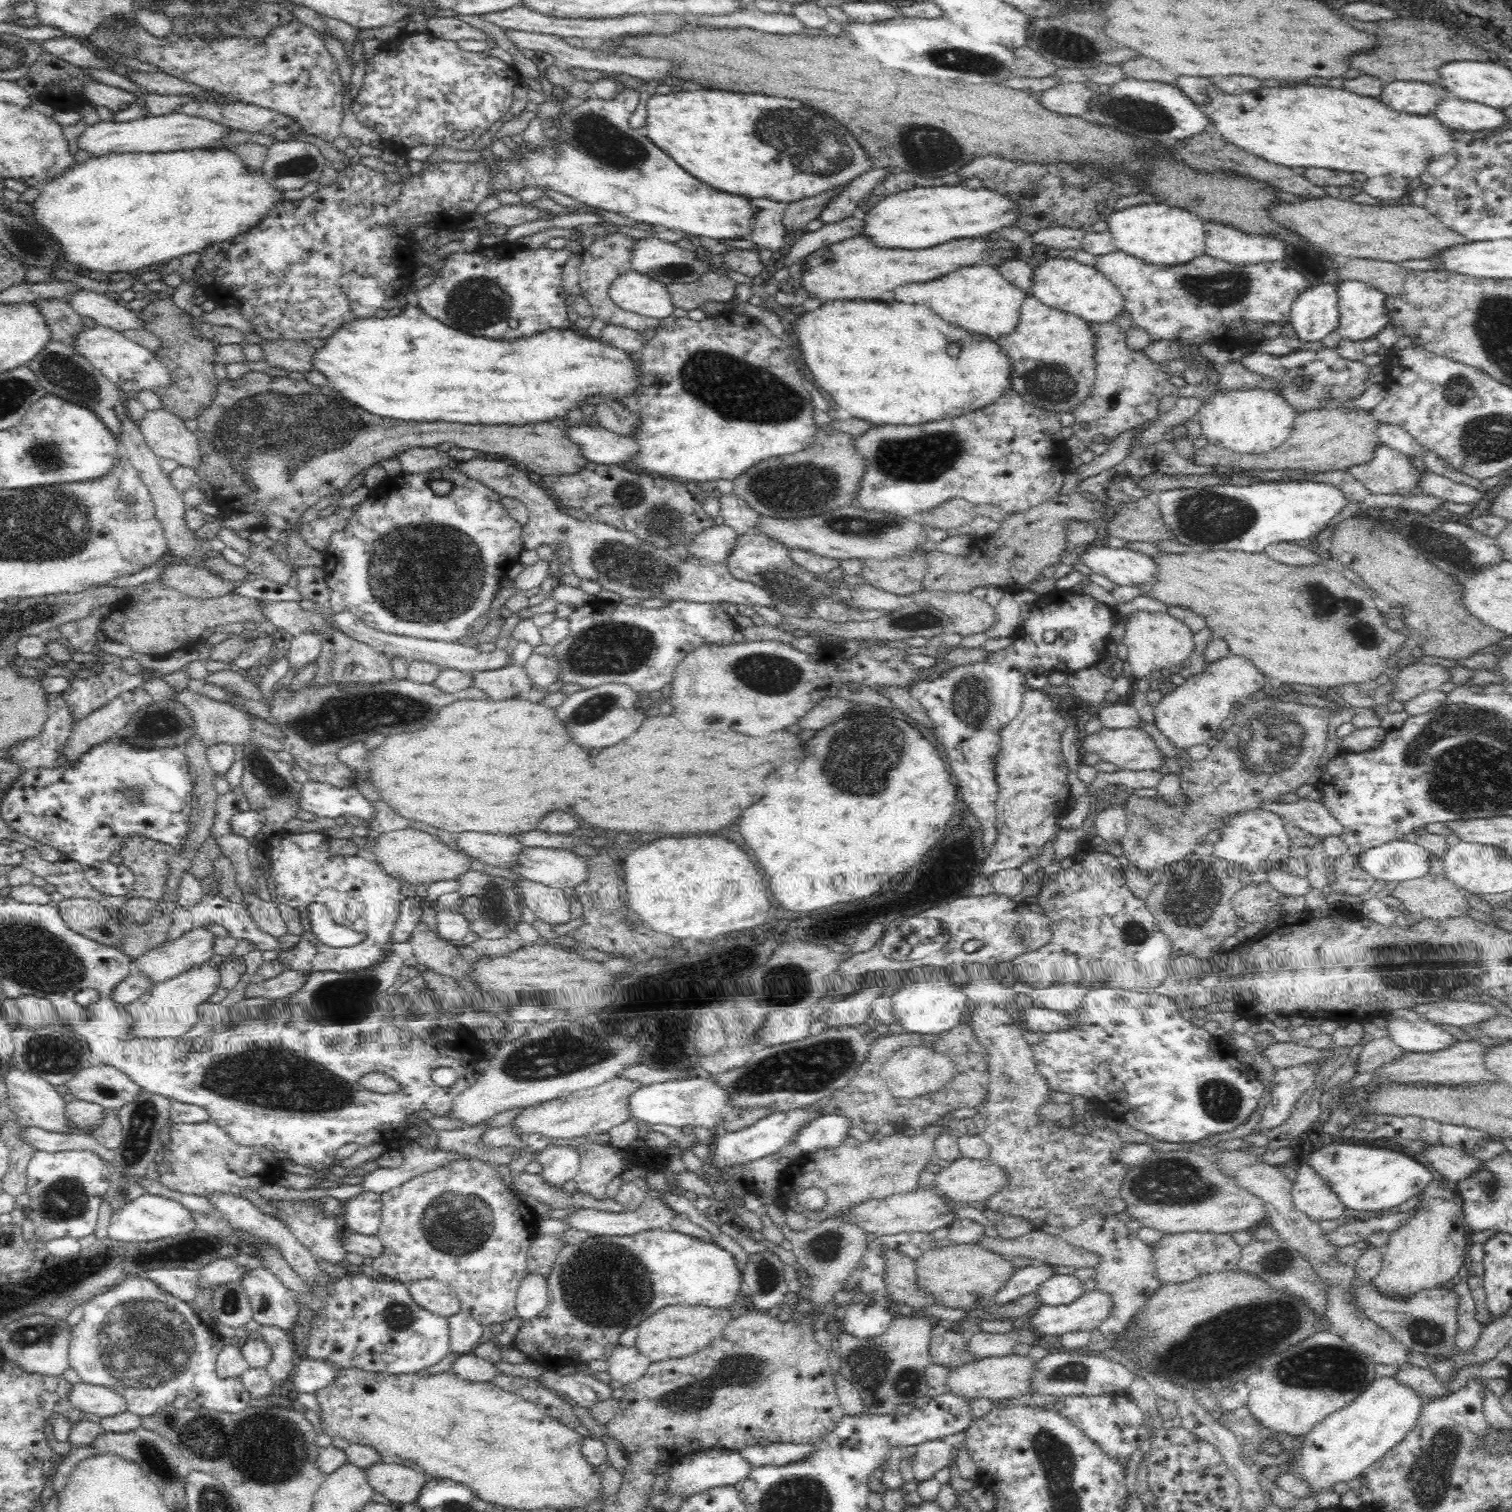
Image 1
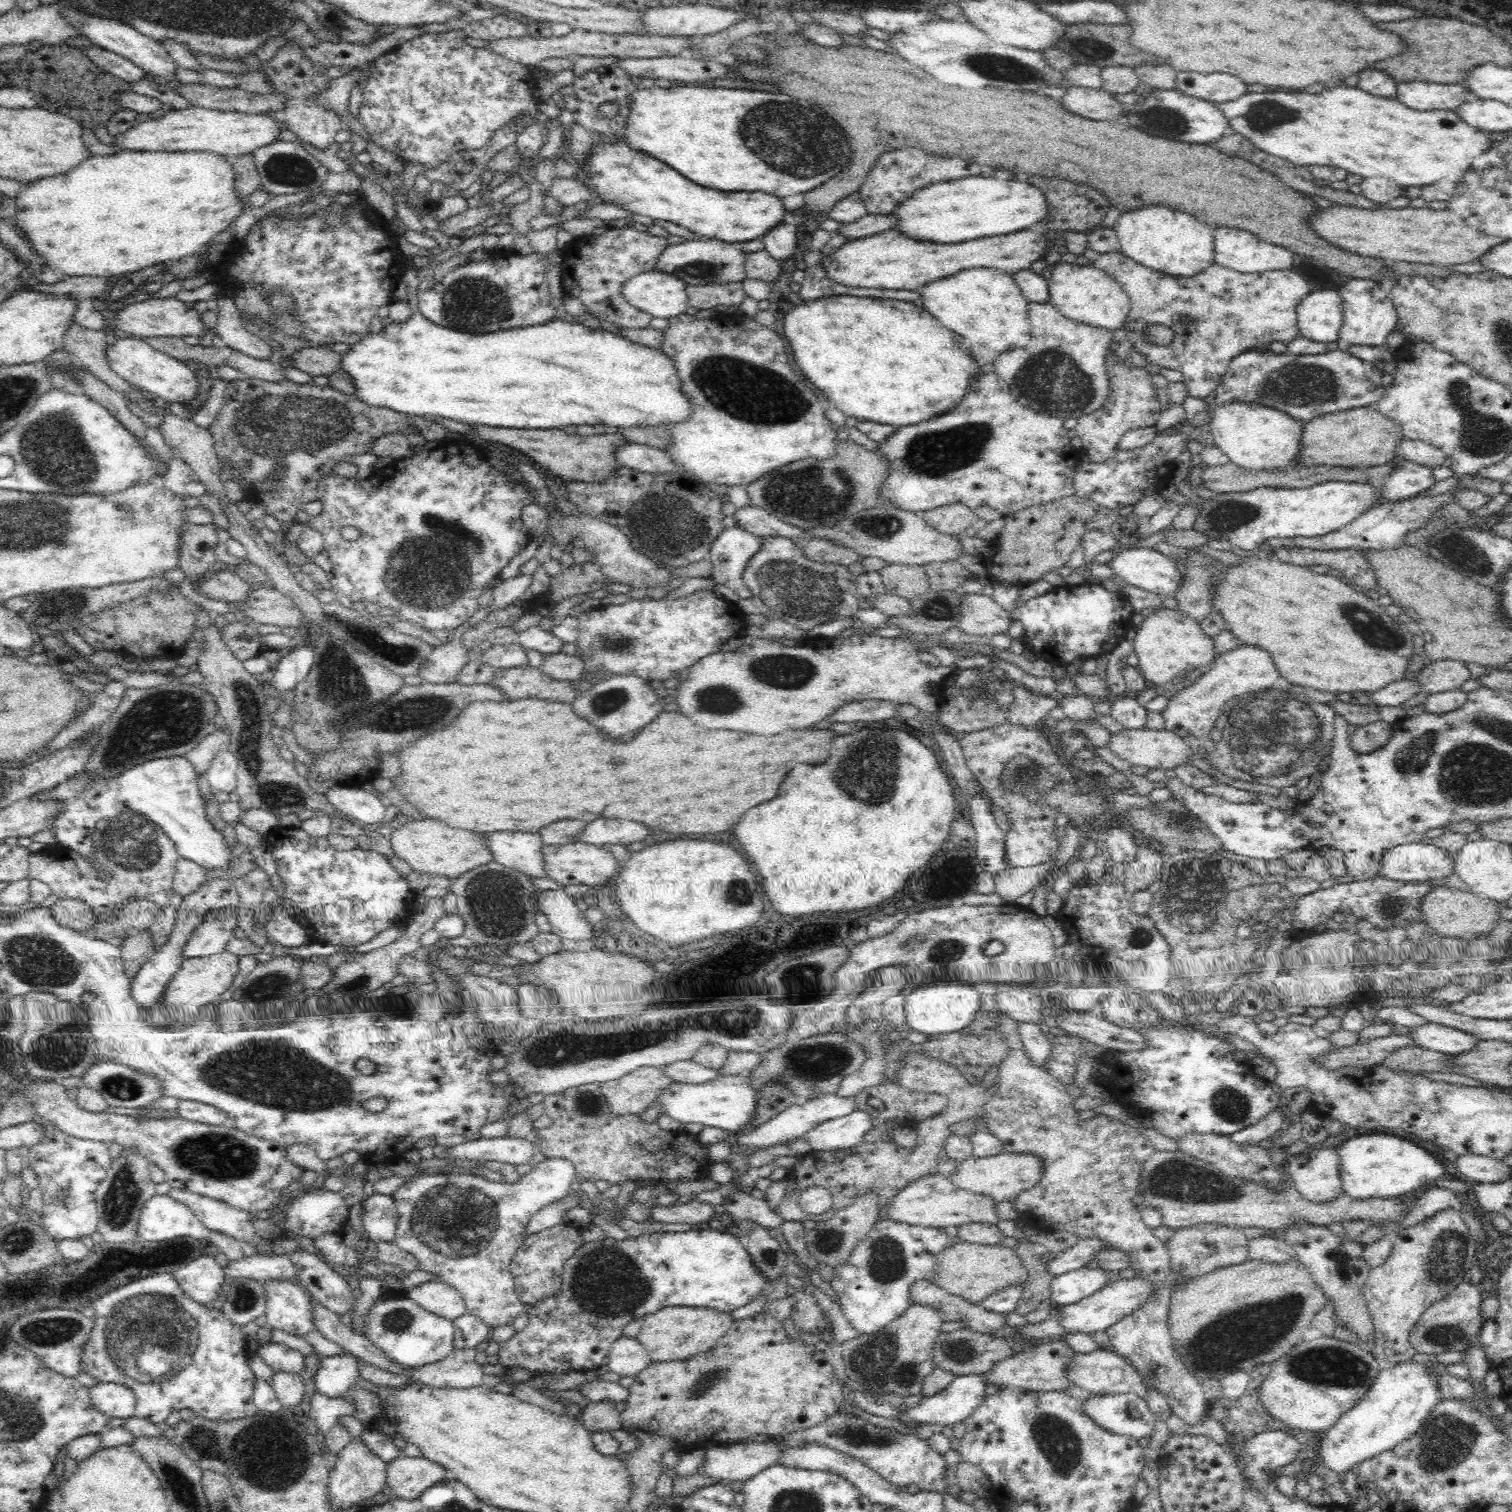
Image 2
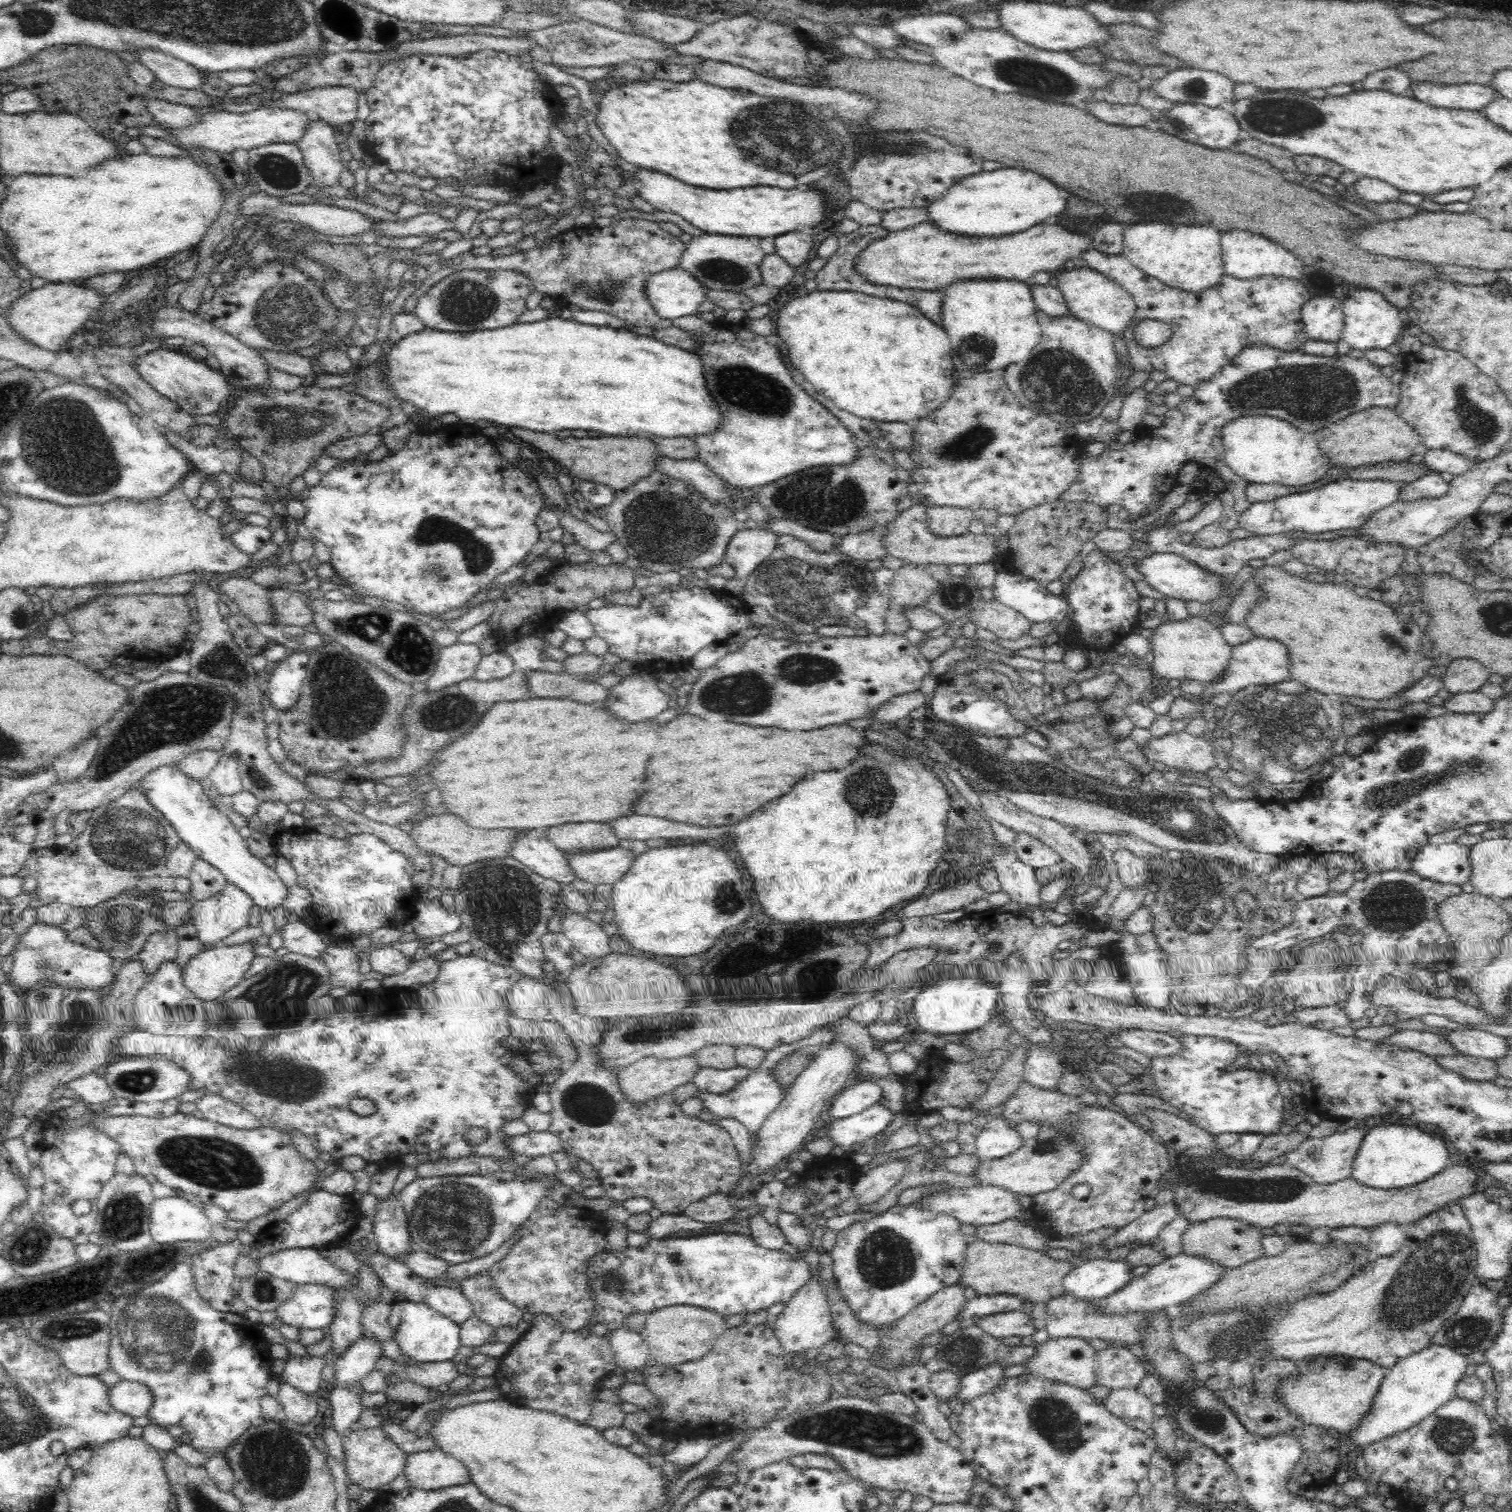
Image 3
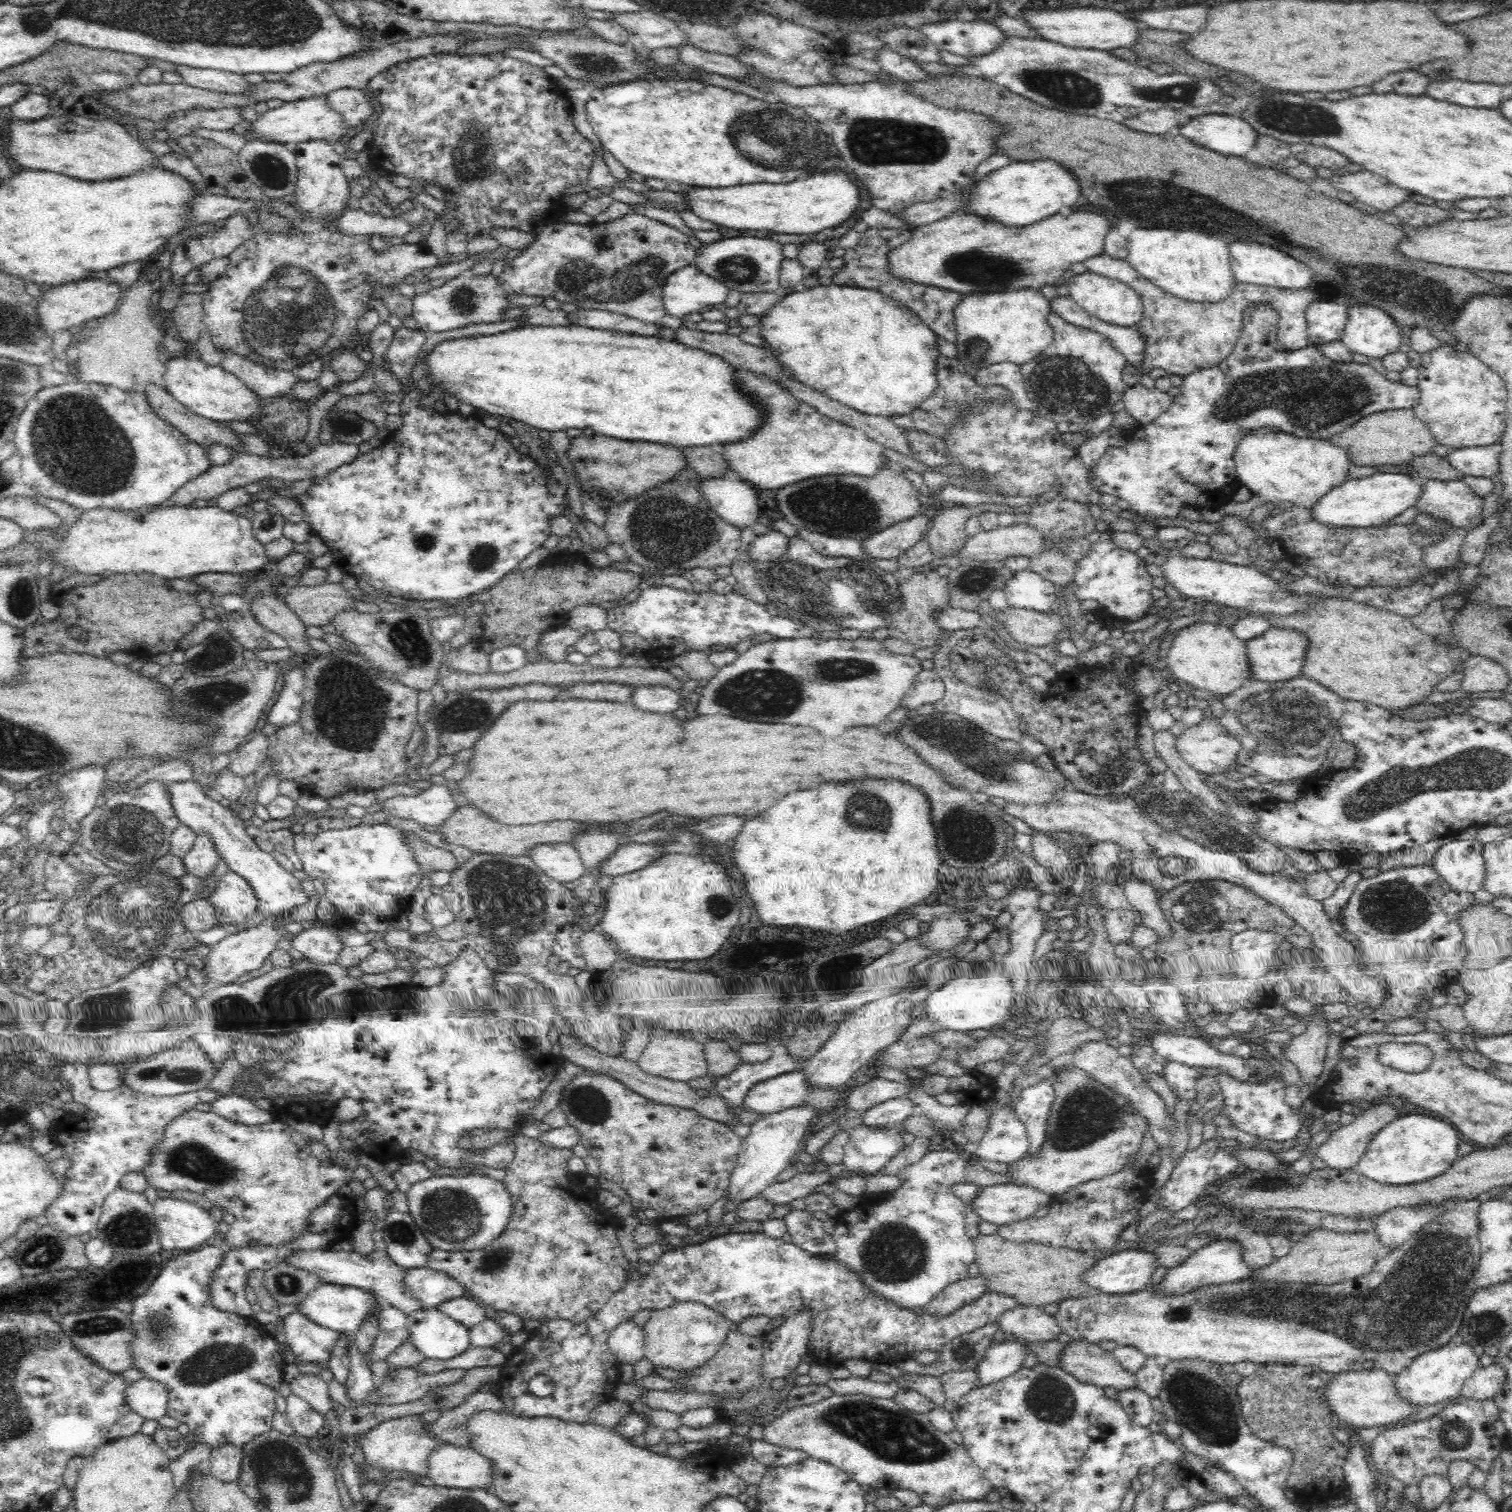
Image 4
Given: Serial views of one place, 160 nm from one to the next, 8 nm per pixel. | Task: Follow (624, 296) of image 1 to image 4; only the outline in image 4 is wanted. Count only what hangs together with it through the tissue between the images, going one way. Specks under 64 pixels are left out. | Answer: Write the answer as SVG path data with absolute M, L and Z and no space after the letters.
M689 265L672 272L662 286L665 314L683 320L687 314L704 311L726 300L728 287Z

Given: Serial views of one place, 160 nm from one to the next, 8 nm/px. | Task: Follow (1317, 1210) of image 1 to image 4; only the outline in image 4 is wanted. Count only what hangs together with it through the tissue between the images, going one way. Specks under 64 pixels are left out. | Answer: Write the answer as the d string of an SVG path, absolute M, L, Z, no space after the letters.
M1380 1101L1376 1105L1370 1105L1361 1116L1355 1117L1351 1124L1341 1126L1338 1130L1330 1133L1325 1142L1317 1148L1315 1156L1318 1157L1326 1168L1332 1170L1355 1170L1360 1158L1365 1154L1372 1136L1374 1136L1386 1124L1392 1122L1398 1116L1396 1103L1390 1105L1387 1101Z

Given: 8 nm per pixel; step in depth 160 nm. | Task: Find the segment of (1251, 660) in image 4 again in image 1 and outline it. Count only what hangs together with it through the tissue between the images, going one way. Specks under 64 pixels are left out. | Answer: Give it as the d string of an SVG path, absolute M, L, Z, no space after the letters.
M1228 654L1216 662L1205 664L1202 673L1191 675L1153 707L1154 724L1180 751L1187 752L1193 746L1208 744L1214 741L1220 724L1232 716L1240 701L1268 685L1269 680L1264 680L1262 674L1240 655Z

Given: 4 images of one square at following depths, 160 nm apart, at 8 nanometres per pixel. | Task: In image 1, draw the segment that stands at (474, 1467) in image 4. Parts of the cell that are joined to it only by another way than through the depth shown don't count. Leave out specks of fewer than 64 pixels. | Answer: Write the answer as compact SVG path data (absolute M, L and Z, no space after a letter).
M390 1461L369 1466L364 1475L368 1485L372 1487L372 1492L382 1494L386 1502L414 1502L426 1482L426 1478L414 1469Z

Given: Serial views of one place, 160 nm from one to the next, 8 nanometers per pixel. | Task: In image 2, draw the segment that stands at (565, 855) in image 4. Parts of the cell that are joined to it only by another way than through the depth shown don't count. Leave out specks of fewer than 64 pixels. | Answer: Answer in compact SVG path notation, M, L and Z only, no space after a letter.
M484 832L484 845L492 853L492 861L513 868L529 877L542 878L544 861L542 861L542 839L540 833L524 832Z

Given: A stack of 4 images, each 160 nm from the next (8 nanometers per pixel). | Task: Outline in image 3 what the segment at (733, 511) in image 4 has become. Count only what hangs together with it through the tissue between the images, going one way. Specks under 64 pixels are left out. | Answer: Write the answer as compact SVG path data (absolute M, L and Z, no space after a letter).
M658 453L654 471L675 480L692 485L701 492L710 502L719 502L726 508L733 510L732 500L724 487L724 482L708 471L708 467L698 459L670 458Z

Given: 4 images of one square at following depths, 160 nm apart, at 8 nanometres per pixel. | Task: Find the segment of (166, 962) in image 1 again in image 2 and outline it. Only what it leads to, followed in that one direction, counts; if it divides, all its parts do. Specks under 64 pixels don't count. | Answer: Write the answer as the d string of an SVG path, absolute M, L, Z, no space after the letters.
M230 909L212 911L192 931L182 948L182 958L208 958L225 951L232 930L237 927L236 915Z

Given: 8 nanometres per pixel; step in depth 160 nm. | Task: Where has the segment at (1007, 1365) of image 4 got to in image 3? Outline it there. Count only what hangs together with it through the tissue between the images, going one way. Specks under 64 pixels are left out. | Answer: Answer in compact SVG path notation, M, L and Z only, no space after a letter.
M994 1363L980 1370L964 1374L964 1376L958 1378L958 1392L956 1392L956 1396L954 1398L940 1399L939 1401L944 1401L946 1406L949 1406L951 1401L956 1400L964 1406L977 1396L994 1390L1003 1379L1002 1371L1003 1368L998 1363Z

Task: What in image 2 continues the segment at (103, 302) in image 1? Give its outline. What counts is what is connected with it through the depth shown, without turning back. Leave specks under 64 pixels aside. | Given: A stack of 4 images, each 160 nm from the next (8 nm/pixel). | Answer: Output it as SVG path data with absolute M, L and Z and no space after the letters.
M176 297L164 299L147 299L142 302L130 303L115 312L111 318L119 335L140 337L185 337L204 335L200 313L192 307L192 302L183 302Z

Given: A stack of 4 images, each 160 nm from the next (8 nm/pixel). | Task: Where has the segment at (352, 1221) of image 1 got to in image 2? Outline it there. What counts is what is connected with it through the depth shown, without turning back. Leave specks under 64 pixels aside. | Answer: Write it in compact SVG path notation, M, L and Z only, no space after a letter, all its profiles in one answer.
M368 1191L360 1206L365 1241L367 1243L392 1241L397 1222L397 1210L392 1196Z

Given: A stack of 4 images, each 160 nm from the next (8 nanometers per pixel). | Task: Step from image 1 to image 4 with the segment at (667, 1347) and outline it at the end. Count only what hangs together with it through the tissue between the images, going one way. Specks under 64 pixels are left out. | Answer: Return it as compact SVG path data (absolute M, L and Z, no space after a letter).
M678 1302L670 1307L654 1310L650 1320L642 1327L645 1342L645 1358L650 1360L653 1366L662 1368L672 1368L672 1370L682 1371L690 1368L704 1366L726 1340L730 1325L734 1322L729 1321L724 1315L707 1308L698 1302Z

